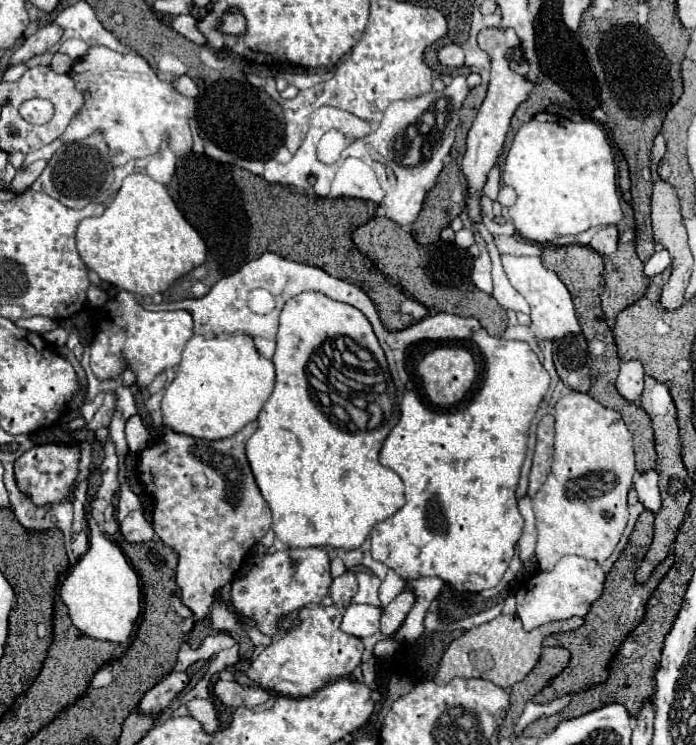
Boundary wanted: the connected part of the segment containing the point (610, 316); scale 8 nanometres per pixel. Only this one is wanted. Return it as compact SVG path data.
M621 201L621 207L623 207L623 221L617 225L617 229L619 229L619 249L611 257L605 257L605 291L601 295L601 306L609 327L613 327L617 315L623 309L627 309L629 305L633 305L635 301L639 301L649 287L649 277L643 273L643 263L639 261L639 257L635 253L633 209L625 201Z

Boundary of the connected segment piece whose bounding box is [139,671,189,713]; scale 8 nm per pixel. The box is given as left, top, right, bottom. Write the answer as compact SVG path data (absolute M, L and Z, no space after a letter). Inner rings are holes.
M179 671L169 673L153 689L149 689L145 693L145 697L139 703L139 711L143 711L143 713L161 713L161 711L165 711L171 705L171 701L187 687L187 683L189 683L187 673L179 673Z

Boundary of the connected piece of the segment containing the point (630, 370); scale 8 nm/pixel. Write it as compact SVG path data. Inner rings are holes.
M623 361L621 363L621 371L617 377L617 391L627 399L637 403L641 399L643 393L643 365L639 361Z

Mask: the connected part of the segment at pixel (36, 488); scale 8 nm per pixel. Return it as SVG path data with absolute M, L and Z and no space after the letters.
M45 443L25 451L15 461L15 481L23 495L31 497L37 507L73 501L75 499L75 481L79 475L79 445L57 445Z

